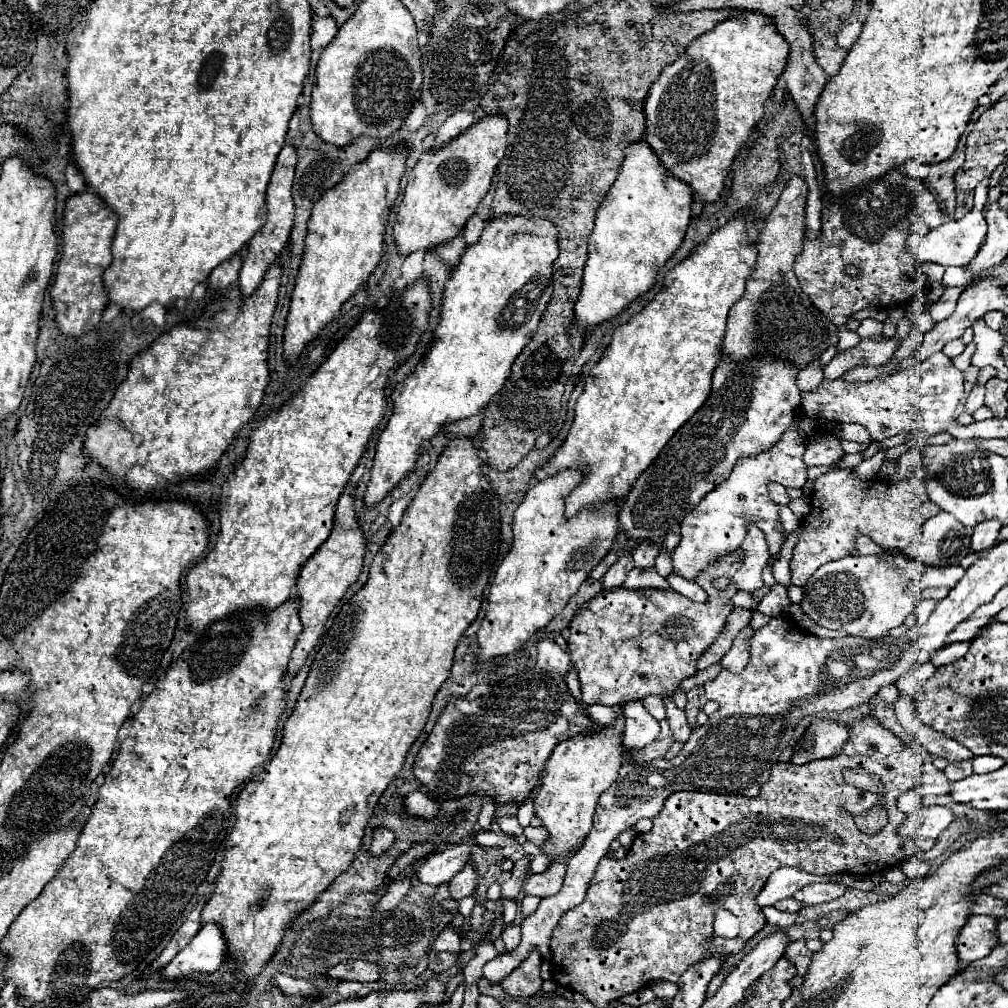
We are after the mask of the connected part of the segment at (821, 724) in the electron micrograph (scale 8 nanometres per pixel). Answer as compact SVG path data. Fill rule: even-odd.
M814 719L812 725L802 735L802 739L798 741L798 745L794 747L790 763L804 765L814 759L836 757L840 755L848 737L850 737L848 727L828 719Z

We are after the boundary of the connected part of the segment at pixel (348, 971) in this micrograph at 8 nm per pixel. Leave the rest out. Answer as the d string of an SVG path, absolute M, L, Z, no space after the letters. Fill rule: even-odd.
M342 961L336 967L328 969L328 975L338 981L356 981L356 983L372 983L380 977L380 967L370 961Z

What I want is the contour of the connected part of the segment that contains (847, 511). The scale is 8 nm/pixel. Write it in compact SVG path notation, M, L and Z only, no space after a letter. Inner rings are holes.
M834 463L828 473L814 481L812 501L812 511L802 521L802 531L790 561L792 585L806 585L814 571L824 563L852 555L856 551L858 535L870 537L882 549L900 551L922 533L922 525L930 517L942 511L926 497L926 469L920 465L914 465L906 479L894 483L860 479L852 469Z

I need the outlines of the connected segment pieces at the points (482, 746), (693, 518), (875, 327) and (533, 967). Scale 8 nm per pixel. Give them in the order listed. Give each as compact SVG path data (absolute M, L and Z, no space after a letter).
M524 671L516 677L500 681L486 697L478 697L474 701L452 697L416 755L414 775L420 783L426 785L434 799L452 799L468 793L494 791L492 797L498 805L508 801L522 803L538 785L540 771L544 769L544 763L554 745L578 733L590 733L596 727L598 725L592 725L592 721L586 717L582 705L570 695L564 677L546 677L544 673Z
M796 423L786 431L786 437L770 449L770 453L762 453L762 457L748 457L746 461L738 461L734 465L734 473L686 517L680 525L682 539L678 547L672 551L672 563L674 563L674 573L688 579L696 581L696 577L710 565L718 563L722 557L734 553L742 545L742 537L746 533L746 523L756 523L760 529L766 531L768 547L771 555L778 555L780 547L784 543L780 535L780 523L778 523L778 507L770 499L768 493L768 481L782 483L784 487L796 487L802 489L806 483L806 465L802 463L802 453L804 453L804 441L800 441L796 433Z
M864 319L856 331L860 337L878 337L882 333L882 323L876 319Z
M532 949L530 955L506 979L502 979L500 987L510 999L532 997L542 987L540 965L542 965L542 957L538 949Z

